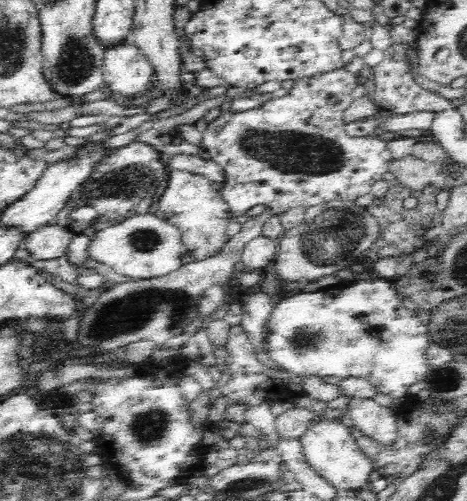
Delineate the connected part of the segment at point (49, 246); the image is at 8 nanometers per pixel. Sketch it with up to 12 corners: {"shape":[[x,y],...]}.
{"shape":[[46,226],[22,241],[35,260],[68,254],[74,235]]}

